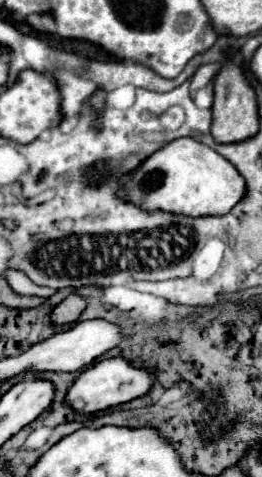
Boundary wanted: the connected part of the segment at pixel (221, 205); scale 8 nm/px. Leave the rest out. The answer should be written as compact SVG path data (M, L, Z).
M181 137L153 153L141 169L135 171L133 179L119 191L119 195L151 211L163 209L189 217L223 215L245 195L245 181L237 169L211 147L191 137Z

